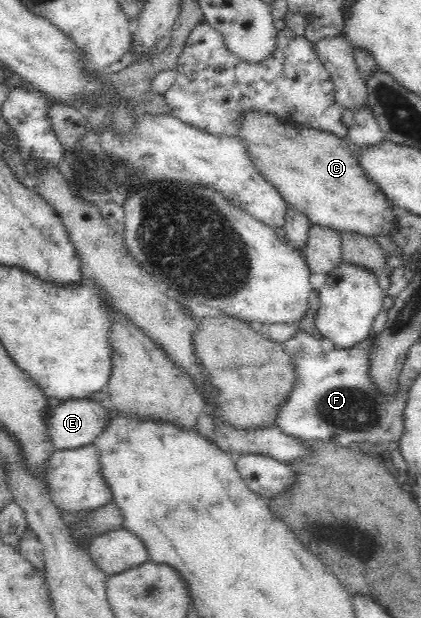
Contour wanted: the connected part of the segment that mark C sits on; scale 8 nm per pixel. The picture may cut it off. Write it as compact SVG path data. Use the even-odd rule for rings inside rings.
M248 112L240 121L239 127L241 127L241 140L247 145L248 155L252 164L256 166L258 171L262 173L262 176L266 178L274 187L280 192L280 195L287 201L288 205L294 206L300 213L303 213L308 219L311 225L319 225L322 227L329 227L330 229L339 232L350 232L360 234L361 236L378 237L378 235L385 235L393 239L391 235L397 228L397 217L394 214L394 205L385 195L382 190L374 183L362 168L360 168L360 161L356 156L356 152L350 150L350 145L344 141L344 138L338 138L332 136L328 132L320 132L312 128L302 128L300 126L292 126L292 124L284 124L280 120L276 120L276 116L272 114L254 113Z

